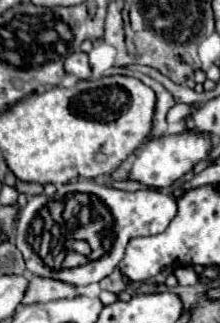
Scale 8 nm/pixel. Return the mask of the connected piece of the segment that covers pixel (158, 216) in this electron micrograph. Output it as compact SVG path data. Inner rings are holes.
M81 179L81 181L59 185L53 199L47 195L29 197L29 201L21 209L19 221L17 221L17 249L23 253L27 269L31 273L35 273L39 277L51 277L51 279L59 279L59 281L67 281L77 287L83 287L83 285L97 283L103 277L111 275L113 269L123 259L127 243L133 237L147 237L147 235L163 233L163 229L167 229L167 225L175 219L175 215L177 215L177 201L171 195L163 195L155 189L127 193L127 191L117 191L117 189L99 185L91 179ZM57 223L61 223L61 229L65 229L65 231L61 231L63 235L85 241L89 245L93 243L91 251L95 249L97 255L89 257L89 261L85 265L77 265L77 267L69 267L69 269L49 267L45 263L45 259L39 255L39 245L41 243L57 243Z

